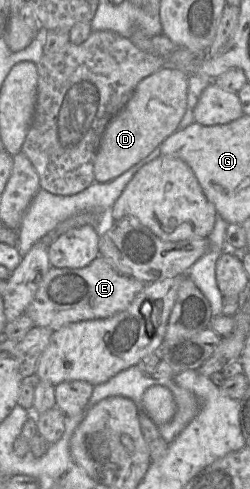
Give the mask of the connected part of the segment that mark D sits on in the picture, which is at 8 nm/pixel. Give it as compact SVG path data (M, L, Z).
M162 67L137 85L125 106L109 121L94 160L95 182L111 182L146 158L178 130L186 109L189 74Z

